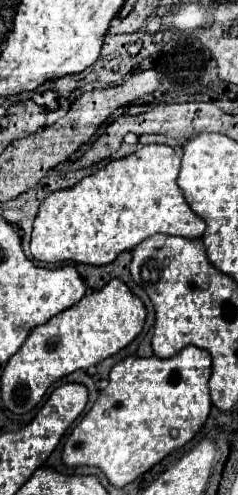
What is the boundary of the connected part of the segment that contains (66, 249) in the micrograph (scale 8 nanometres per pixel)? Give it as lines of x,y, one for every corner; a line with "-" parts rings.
165,144
139,146
133,154
119,160
111,160
107,166
83,178
73,188
53,192
41,202
39,214
33,224
33,234
31,234
33,258
49,264
73,260
73,262
103,266
113,262
123,250
133,250
141,240
159,232
169,236
199,238
205,232
205,222
189,208
181,188
175,182
179,174
179,164
181,156
177,156
177,152
171,146

